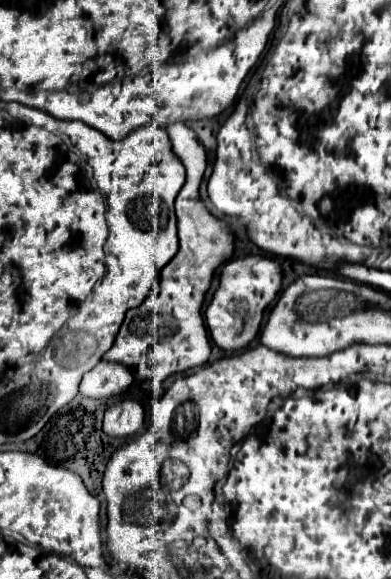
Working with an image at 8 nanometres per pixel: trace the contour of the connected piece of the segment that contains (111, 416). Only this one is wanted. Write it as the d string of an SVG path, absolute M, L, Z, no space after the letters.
M125 399L121 403L107 407L103 429L111 437L129 437L139 431L139 427L143 425L143 419L145 419L143 405L139 401Z

